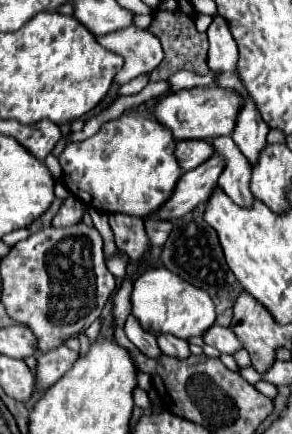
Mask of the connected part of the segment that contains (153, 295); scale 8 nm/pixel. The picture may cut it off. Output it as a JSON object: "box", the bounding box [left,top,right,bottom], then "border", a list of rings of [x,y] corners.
{"box":[132,268,216,340],"border":[[[154,268],[144,272],[132,290],[132,314],[140,320],[140,326],[154,334],[172,334],[182,340],[190,340],[192,336],[202,336],[214,322],[216,312],[208,292],[184,282],[180,276],[168,272],[166,268]]]}

